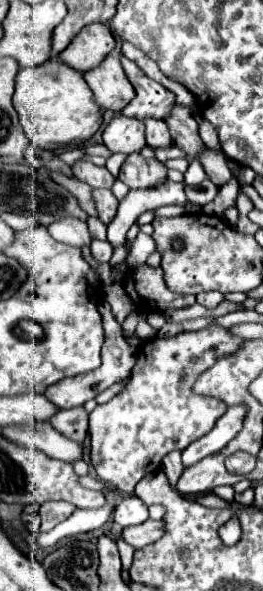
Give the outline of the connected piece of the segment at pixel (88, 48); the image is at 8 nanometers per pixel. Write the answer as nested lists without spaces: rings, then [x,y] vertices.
[[[88,24],[60,54],[60,60],[76,70],[86,72],[100,64],[100,60],[104,60],[106,54],[112,52],[114,44],[116,42],[108,24]]]

